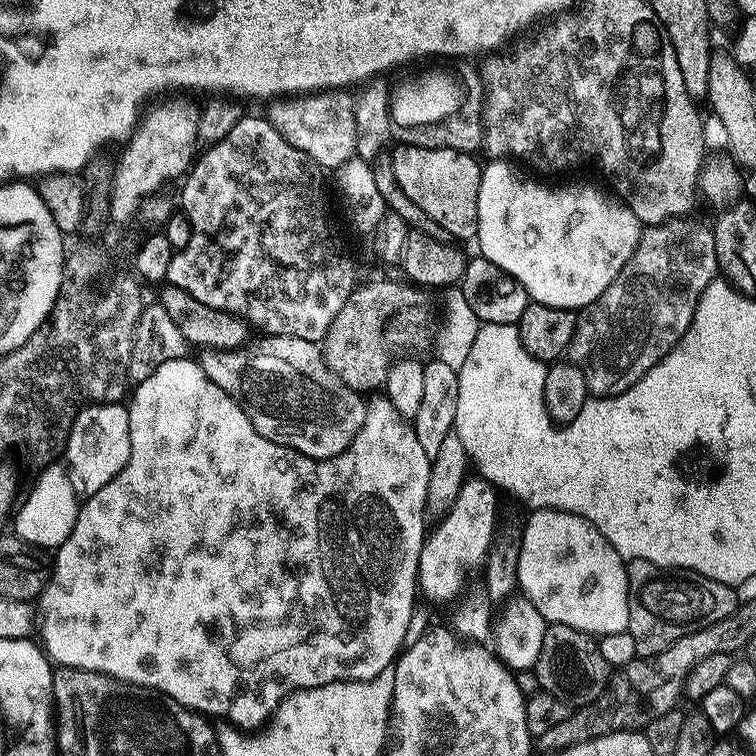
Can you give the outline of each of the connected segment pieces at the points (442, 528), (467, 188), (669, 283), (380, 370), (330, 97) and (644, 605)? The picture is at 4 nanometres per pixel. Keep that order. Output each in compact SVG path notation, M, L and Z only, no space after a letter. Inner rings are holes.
M483 478L465 479L462 490L448 511L439 517L440 525L427 533L420 555L418 588L428 600L444 604L464 588L468 575L487 561L496 536L496 511L501 497L490 481ZM493 539L493 540L492 540Z
M397 143L390 152L394 178L398 178L402 194L406 194L406 198L410 198L410 202L414 202L414 206L419 206L429 218L434 218L434 222L438 222L438 226L442 226L442 230L446 230L446 234L453 241L471 241L478 230L478 186L482 164L476 159L471 152L459 152L453 148L423 148L402 143Z
M681 218L678 220L670 220L667 224L657 224L649 227L647 231L641 235L638 246L630 258L630 262L626 262L626 266L622 266L618 278L614 278L614 282L610 282L610 286L606 286L603 294L601 294L593 304L588 305L587 308L579 313L576 323L576 334L572 339L570 349L570 359L572 363L580 367L582 374L586 374L586 386L592 396L617 396L625 392L630 386L634 386L634 382L638 382L658 361L666 358L666 354L670 354L670 350L682 339L686 334L686 330L692 325L694 310L698 306L698 298L702 298L702 290L706 290L706 286L710 286L710 282L717 279L718 276L716 247L714 246L712 229L707 223L705 225L699 224L698 221L692 219L693 218Z
M396 280L361 283L352 291L346 306L342 306L341 313L334 318L324 336L322 351L325 362L344 384L356 392L372 394L368 392L383 389L397 361L419 357L419 352L430 348L434 332L432 328L428 329L432 324L429 293L411 283L403 283Z
M345 91L306 94L277 103L276 106L270 113L272 125L282 134L282 138L286 138L286 142L290 142L290 146L298 146L298 150L310 154L321 169L339 170L356 156L356 101Z
M645 560L627 561L628 630L634 638L637 657L658 655L672 643L734 614L738 607L737 589L714 582L685 568L663 568Z

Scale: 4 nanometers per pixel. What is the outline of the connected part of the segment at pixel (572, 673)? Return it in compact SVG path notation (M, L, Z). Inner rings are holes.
M548 625L546 638L542 638L542 654L534 670L538 674L541 689L573 709L586 707L609 687L610 669L606 658L602 658L597 637L574 630L574 626Z

